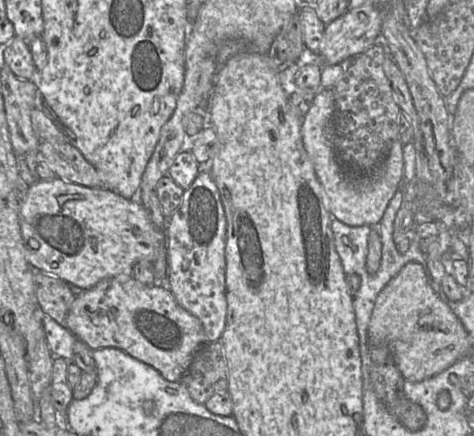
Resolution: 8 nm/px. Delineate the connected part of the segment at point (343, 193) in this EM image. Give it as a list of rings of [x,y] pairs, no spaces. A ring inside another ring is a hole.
[[[321,88],[312,106],[303,117],[301,134],[304,148],[313,164],[327,199],[327,208],[332,218],[348,226],[368,225],[377,227],[383,214],[403,181],[403,144],[395,141],[381,167],[373,174],[354,177],[347,174],[338,161],[332,138],[332,119],[335,111],[333,88]]]

